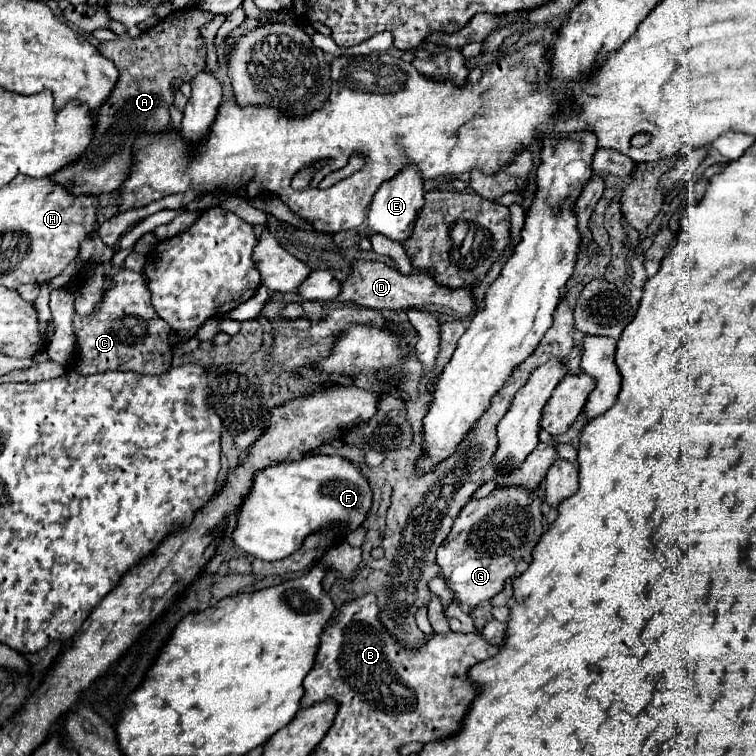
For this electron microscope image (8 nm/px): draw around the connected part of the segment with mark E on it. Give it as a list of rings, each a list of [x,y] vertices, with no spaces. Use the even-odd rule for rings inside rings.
[[[405,165],[405,169],[401,169],[401,173],[397,177],[389,179],[387,183],[383,183],[379,187],[379,191],[371,203],[371,209],[369,209],[369,217],[367,217],[369,229],[373,233],[381,233],[393,241],[403,243],[413,233],[413,223],[425,203],[423,195],[425,195],[425,191],[423,191],[423,179],[421,179],[419,167]]]

